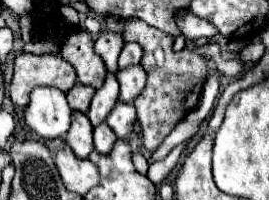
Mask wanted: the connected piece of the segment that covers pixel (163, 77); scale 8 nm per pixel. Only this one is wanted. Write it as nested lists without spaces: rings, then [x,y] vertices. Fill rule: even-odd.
[[[139,19],[125,21],[123,41],[135,41],[143,47],[141,67],[147,73],[147,85],[143,93],[133,101],[133,105],[137,109],[143,147],[147,151],[155,151],[163,143],[163,139],[175,129],[175,125],[199,105],[203,83],[209,77],[209,63],[193,49],[183,49],[175,53],[171,47],[173,39],[169,39],[169,35]]]

